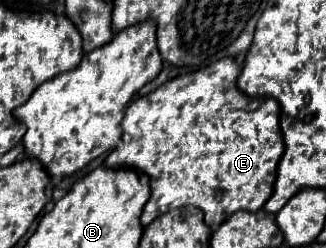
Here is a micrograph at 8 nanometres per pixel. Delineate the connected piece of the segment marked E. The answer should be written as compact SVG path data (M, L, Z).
M233 57L197 69L193 73L175 77L163 83L153 93L133 101L121 123L121 141L109 153L103 167L133 169L149 177L151 197L141 213L141 225L147 227L153 219L177 207L197 207L205 215L207 227L221 225L237 211L259 211L273 193L277 163L283 153L283 139L279 127L279 103L271 97L253 99L237 89L241 67Z

